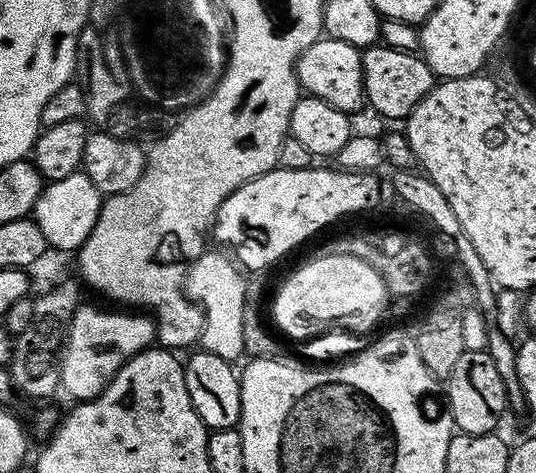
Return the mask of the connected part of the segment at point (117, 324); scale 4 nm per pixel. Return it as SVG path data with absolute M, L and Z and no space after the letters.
M88 301L81 302L76 308L74 317L68 326L68 333L62 348L60 360L60 387L68 395L73 395L73 400L83 401L98 397L110 385L110 381L122 369L127 359L133 359L140 351L147 351L153 346L156 337L156 320L151 314L141 313L136 309L112 309L107 311L104 307L95 307Z

